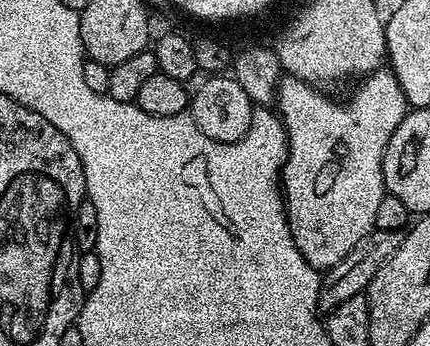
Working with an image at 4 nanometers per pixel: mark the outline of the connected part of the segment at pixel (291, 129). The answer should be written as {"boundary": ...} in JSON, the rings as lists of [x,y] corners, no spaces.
{"boundary":[[[387,67],[377,68],[357,84],[360,85],[356,93],[345,104],[339,104],[324,93],[327,91],[305,80],[284,78],[280,81],[274,101],[288,131],[288,160],[282,173],[282,195],[284,207],[288,210],[290,234],[294,234],[294,242],[302,258],[306,258],[306,262],[318,270],[327,270],[342,262],[342,258],[346,258],[346,254],[350,254],[350,250],[354,250],[354,246],[358,246],[358,242],[375,229],[374,214],[378,211],[378,202],[382,202],[386,195],[386,146],[394,130],[398,130],[402,118],[410,111],[398,78]]]}

